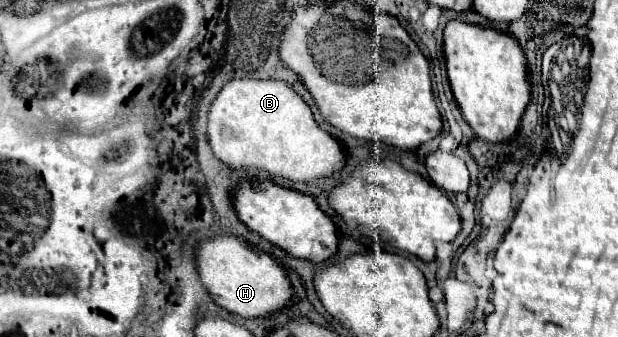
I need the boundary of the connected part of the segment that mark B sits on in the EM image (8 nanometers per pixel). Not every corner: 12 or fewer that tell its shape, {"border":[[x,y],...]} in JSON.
{"border":[[234,79],[208,113],[232,169],[310,183],[344,167],[284,81]]}

